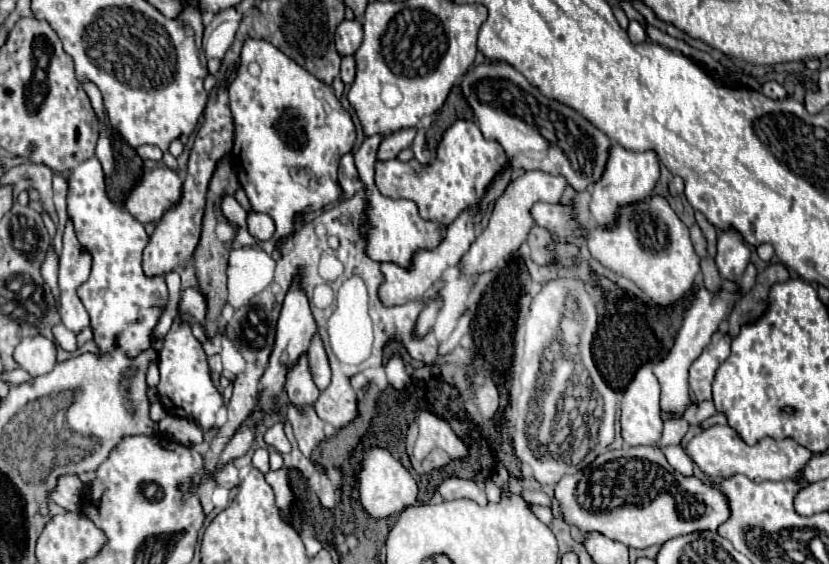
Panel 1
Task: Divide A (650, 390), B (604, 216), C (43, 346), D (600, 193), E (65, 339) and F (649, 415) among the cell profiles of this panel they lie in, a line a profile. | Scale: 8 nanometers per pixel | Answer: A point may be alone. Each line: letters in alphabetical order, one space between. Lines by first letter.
A F
B D
C
E

